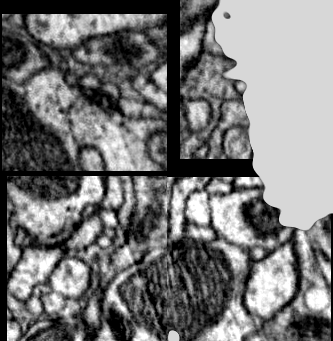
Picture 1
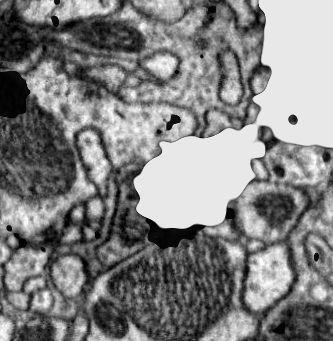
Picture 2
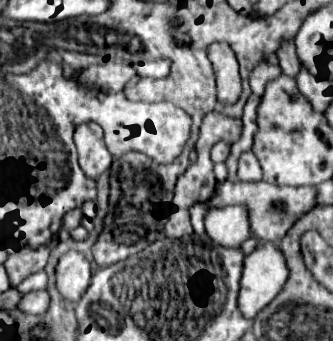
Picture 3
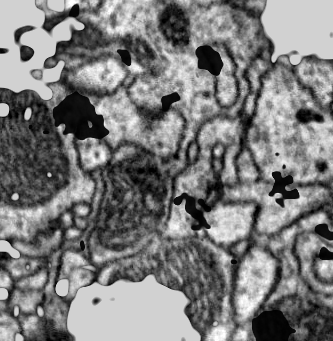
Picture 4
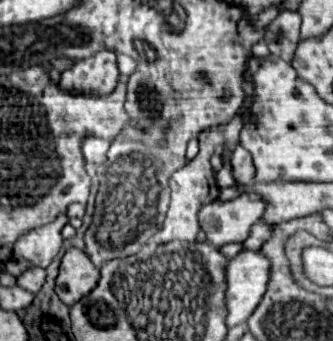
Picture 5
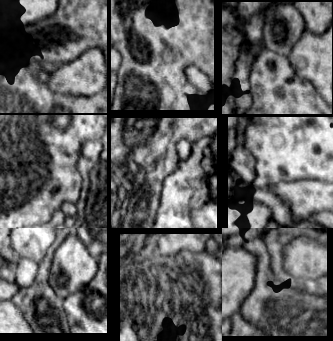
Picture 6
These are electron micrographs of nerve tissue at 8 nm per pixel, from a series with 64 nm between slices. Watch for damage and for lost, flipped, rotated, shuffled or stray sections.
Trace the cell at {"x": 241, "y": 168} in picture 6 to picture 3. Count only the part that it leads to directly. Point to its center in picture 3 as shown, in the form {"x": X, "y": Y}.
{"x": 249, "y": 169}

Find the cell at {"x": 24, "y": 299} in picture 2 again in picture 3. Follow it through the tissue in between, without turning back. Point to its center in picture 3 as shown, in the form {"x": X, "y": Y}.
{"x": 11, "y": 298}

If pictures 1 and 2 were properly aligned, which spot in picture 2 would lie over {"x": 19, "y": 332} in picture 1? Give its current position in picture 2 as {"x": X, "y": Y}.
{"x": 12, "y": 327}

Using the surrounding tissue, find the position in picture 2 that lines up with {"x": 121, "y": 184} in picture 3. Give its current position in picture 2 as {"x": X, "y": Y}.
{"x": 121, "y": 184}

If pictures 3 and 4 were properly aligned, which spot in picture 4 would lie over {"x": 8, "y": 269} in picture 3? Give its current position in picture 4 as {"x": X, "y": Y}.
{"x": 8, "y": 269}

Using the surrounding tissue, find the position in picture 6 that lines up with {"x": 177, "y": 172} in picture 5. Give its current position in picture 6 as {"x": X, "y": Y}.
{"x": 171, "y": 175}

